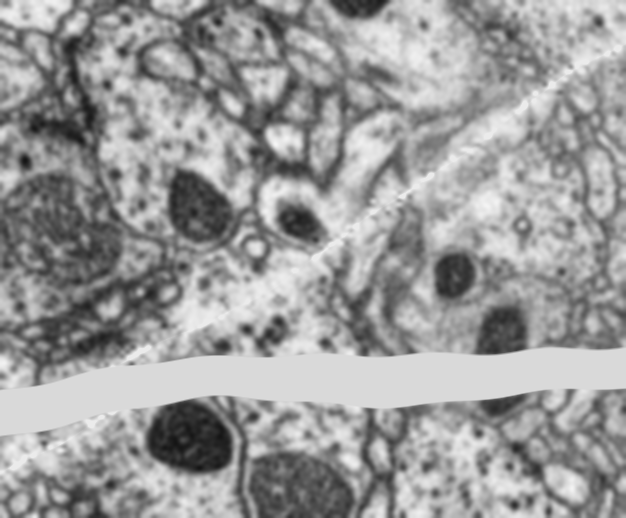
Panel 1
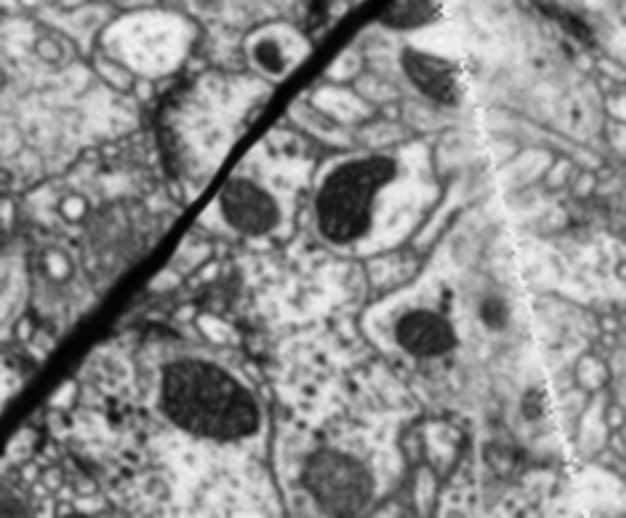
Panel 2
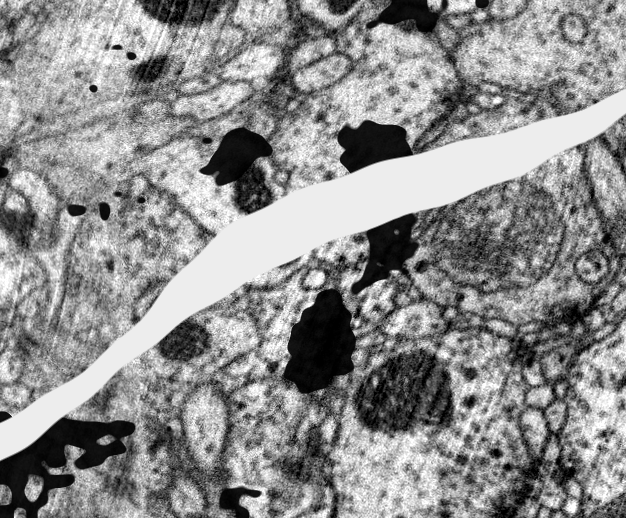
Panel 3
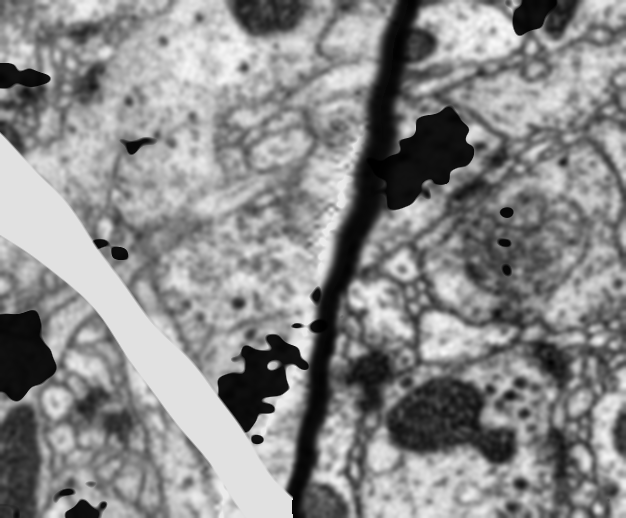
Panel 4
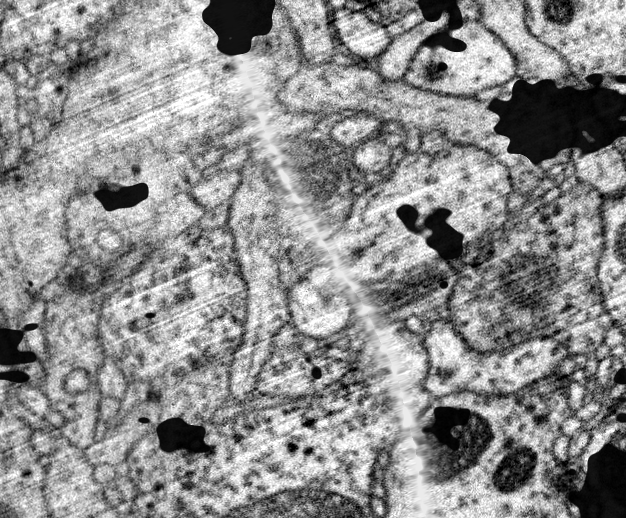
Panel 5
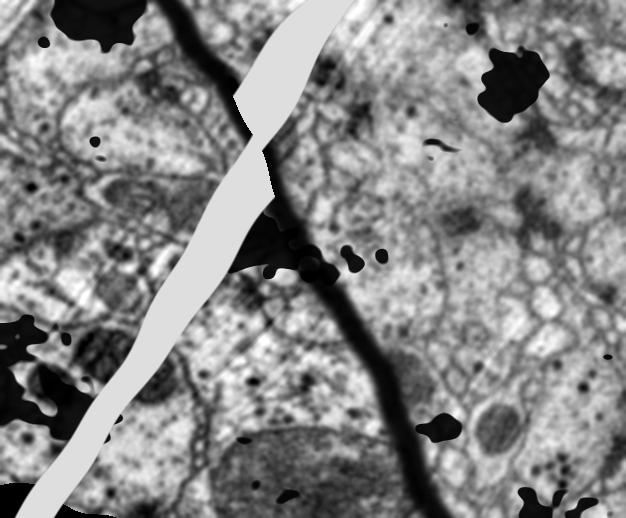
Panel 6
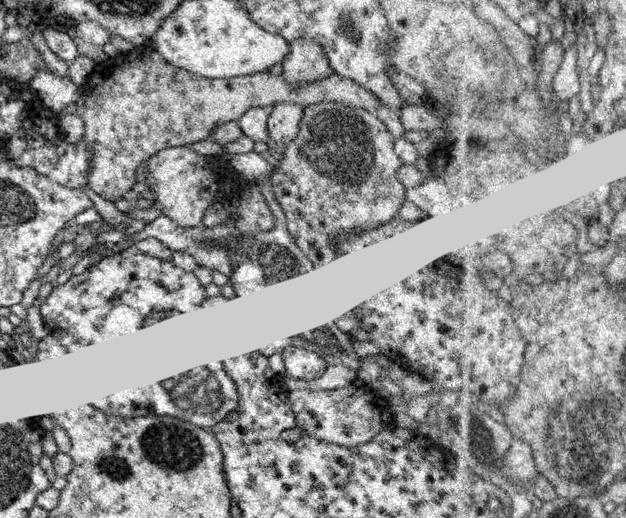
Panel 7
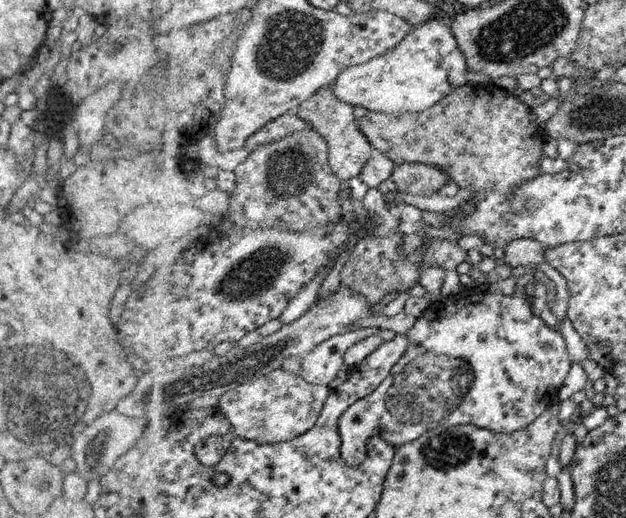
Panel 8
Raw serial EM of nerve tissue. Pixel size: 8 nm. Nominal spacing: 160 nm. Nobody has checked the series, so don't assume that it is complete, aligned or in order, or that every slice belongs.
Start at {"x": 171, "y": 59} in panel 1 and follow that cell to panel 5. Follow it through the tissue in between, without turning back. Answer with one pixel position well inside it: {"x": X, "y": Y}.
{"x": 372, "y": 156}

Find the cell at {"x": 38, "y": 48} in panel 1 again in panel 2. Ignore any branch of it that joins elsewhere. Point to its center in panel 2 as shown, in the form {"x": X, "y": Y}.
{"x": 117, "y": 77}

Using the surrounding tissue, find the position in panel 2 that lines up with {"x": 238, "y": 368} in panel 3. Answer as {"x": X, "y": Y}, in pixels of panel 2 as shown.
{"x": 371, "y": 366}

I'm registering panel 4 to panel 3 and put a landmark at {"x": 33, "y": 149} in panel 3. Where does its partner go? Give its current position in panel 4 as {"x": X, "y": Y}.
{"x": 129, "y": 174}

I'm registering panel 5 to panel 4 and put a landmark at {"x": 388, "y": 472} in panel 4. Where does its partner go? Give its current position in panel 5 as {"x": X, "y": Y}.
{"x": 405, "y": 489}

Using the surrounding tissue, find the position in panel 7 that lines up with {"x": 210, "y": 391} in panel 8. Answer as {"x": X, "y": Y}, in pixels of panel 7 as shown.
{"x": 410, "y": 410}

